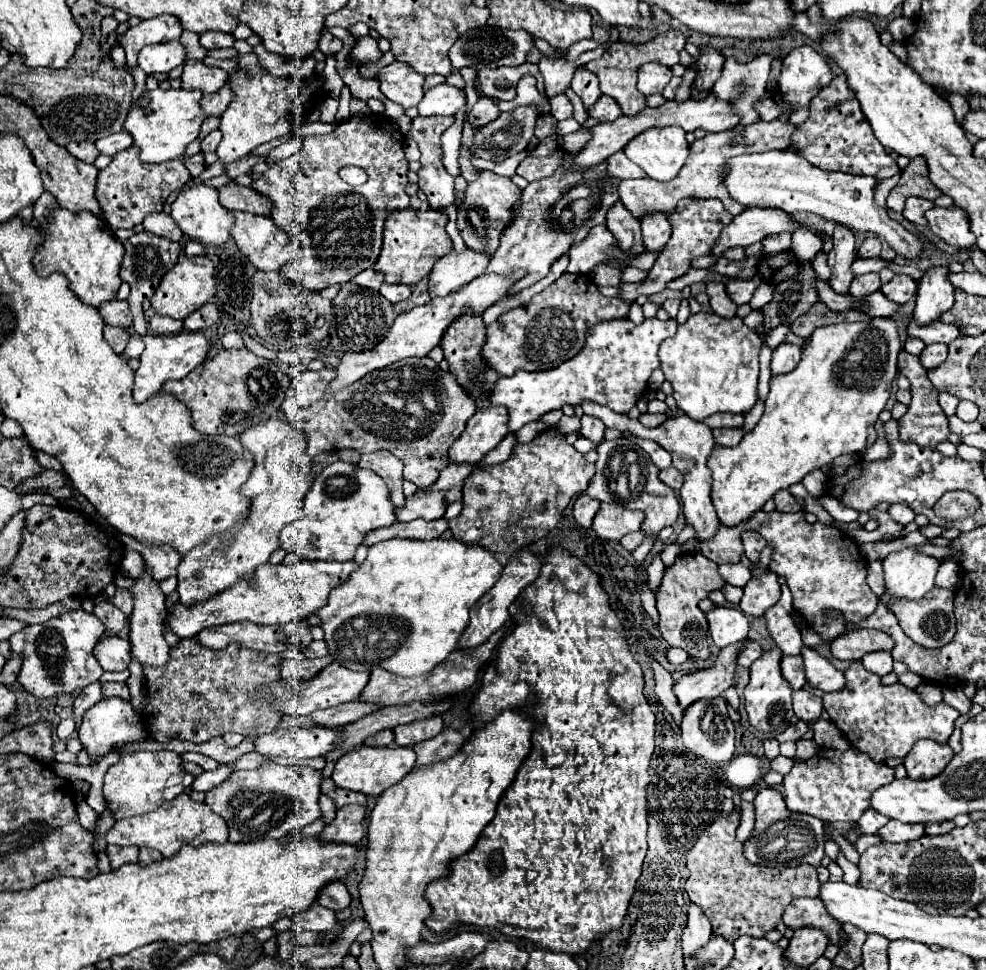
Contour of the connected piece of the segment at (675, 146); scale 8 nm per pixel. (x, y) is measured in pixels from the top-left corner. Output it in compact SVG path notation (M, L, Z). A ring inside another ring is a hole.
M651 127L635 135L623 151L647 173L647 177L671 181L689 155L689 143L681 127Z

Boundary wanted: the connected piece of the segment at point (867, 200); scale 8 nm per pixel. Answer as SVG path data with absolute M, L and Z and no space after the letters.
M767 151L751 153L729 159L725 165L725 187L737 203L745 207L775 207L787 213L813 213L825 219L833 219L853 231L871 231L883 237L889 247L907 259L917 259L925 253L925 245L919 235L907 231L901 223L891 219L885 209L873 203L875 177L859 177L841 171L821 171L809 161L793 155L791 151Z

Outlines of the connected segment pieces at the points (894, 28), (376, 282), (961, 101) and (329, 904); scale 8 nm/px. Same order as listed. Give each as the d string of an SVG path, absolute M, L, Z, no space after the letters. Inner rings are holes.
M897 17L897 19L889 21L887 31L893 35L895 41L905 41L907 37L913 35L913 31L915 31L915 23L913 23L913 19L909 17Z
M365 269L359 275L355 275L351 281L357 283L357 285L361 285L361 287L369 287L369 289L377 291L381 287L381 283L383 283L383 275L377 273L377 271L373 271L373 269Z
M936 87L935 89L939 95L945 96L945 98L949 101L954 111L955 121L957 121L957 125L961 125L961 127L963 127L965 115L967 115L967 111L969 111L969 103L967 103L967 99L965 99L965 97L961 97L959 94L949 95L945 89L941 89L939 87Z
M335 879L335 881L331 881L329 885L325 885L319 891L317 903L323 905L323 907L327 907L327 909L331 909L331 911L341 911L341 909L349 907L351 895L349 895L345 883L341 879Z

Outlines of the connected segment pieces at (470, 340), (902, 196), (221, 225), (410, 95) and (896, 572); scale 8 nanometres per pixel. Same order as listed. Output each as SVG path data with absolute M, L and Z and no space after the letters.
M461 315L461 319L455 319L449 329L445 331L441 339L441 347L445 353L445 359L449 361L449 369L457 375L457 381L473 395L473 399L481 405L487 401L489 391L493 389L499 375L487 367L487 363L481 359L481 347L485 343L485 323L481 315Z
M913 157L911 163L901 171L901 179L899 183L891 189L889 197L887 197L887 205L893 211L903 211L905 199L911 195L917 197L925 197L925 199L937 199L941 195L941 191L931 183L929 179L929 169L925 167L925 159L921 157Z
M195 185L183 193L179 193L177 201L171 205L171 217L175 219L175 223L179 225L179 229L183 231L185 237L199 241L203 245L213 245L219 247L223 245L229 237L231 237L231 229L233 229L233 215L217 201L217 189L207 187L207 185Z
M393 61L391 65L383 67L377 77L381 81L383 95L393 103L399 103L403 109L417 105L423 97L425 75L413 71L413 67L407 63Z
M913 547L899 553L891 553L883 561L885 569L885 593L879 597L879 603L891 611L891 605L899 599L917 601L933 589L939 561L917 553Z

